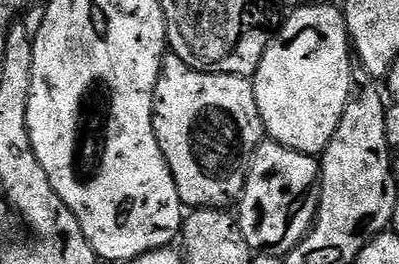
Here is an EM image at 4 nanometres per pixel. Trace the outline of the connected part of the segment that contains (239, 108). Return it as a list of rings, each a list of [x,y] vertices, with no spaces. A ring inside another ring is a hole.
[[[166,55],[153,91],[153,129],[186,209],[225,210],[240,201],[249,161],[265,136],[250,77],[196,72],[183,58]]]

